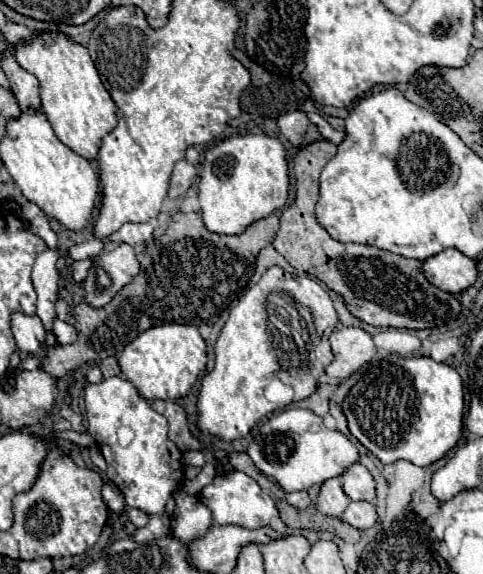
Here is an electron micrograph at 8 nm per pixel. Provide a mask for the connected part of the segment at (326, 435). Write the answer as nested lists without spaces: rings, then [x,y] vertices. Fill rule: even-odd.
[[[291,407],[291,409],[285,409],[277,415],[273,415],[275,421],[277,421],[277,427],[273,427],[275,431],[269,431],[269,433],[283,433],[287,437],[293,439],[293,449],[291,449],[291,455],[287,459],[275,459],[275,457],[269,457],[263,449],[261,449],[261,443],[255,441],[249,445],[247,453],[249,457],[253,459],[253,463],[269,477],[273,477],[281,489],[285,493],[291,493],[291,491],[307,491],[311,489],[313,485],[321,485],[323,481],[327,479],[333,479],[337,475],[341,475],[349,465],[353,465],[359,457],[359,451],[357,447],[339,431],[331,431],[323,425],[321,417],[317,417],[313,411],[309,409],[299,409],[299,407]],[[279,423],[281,425],[287,425],[287,431],[279,431]]]

